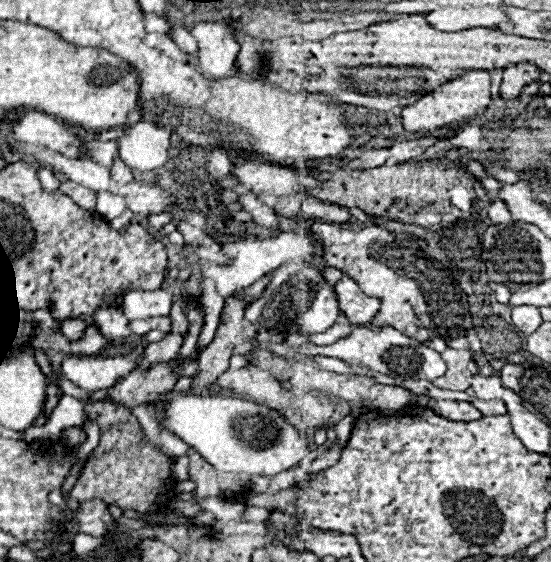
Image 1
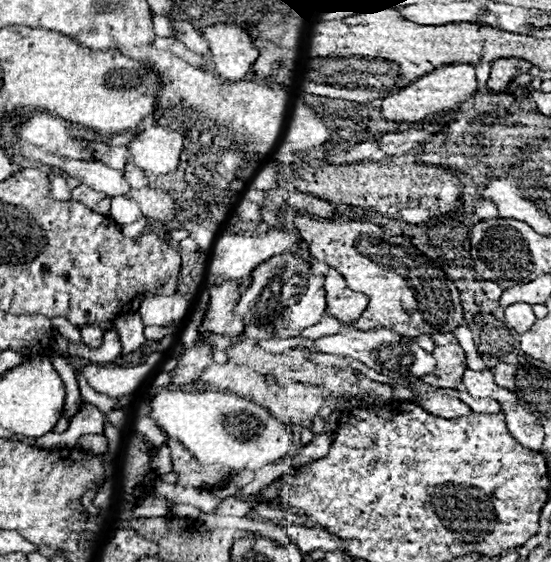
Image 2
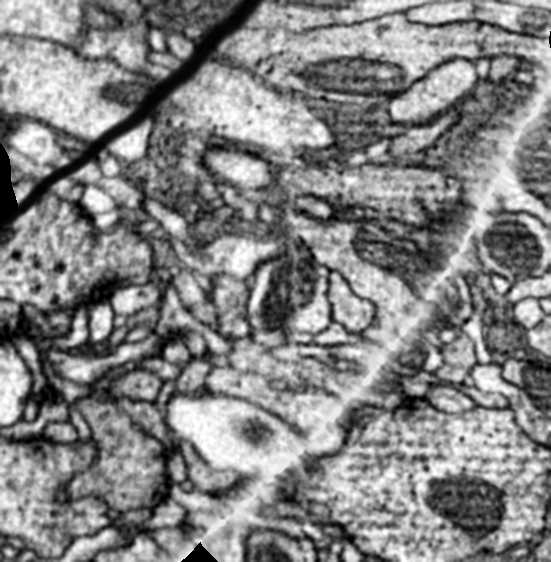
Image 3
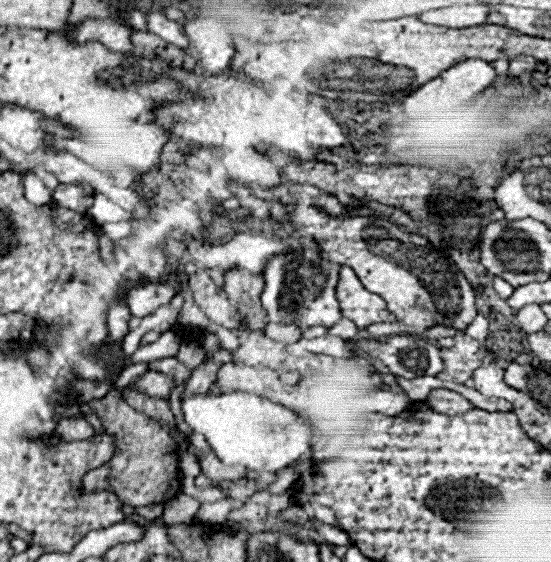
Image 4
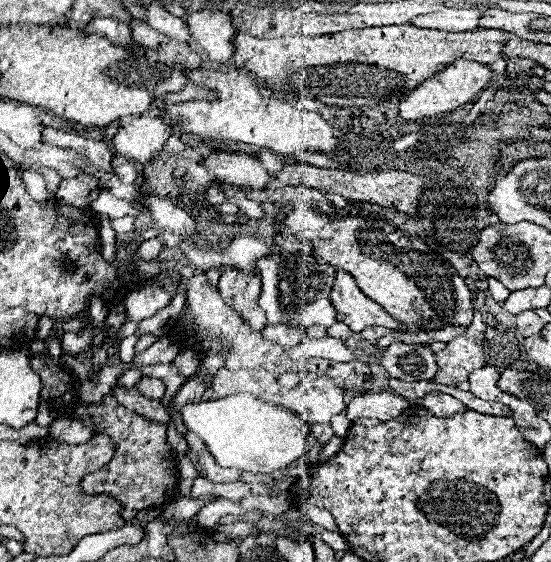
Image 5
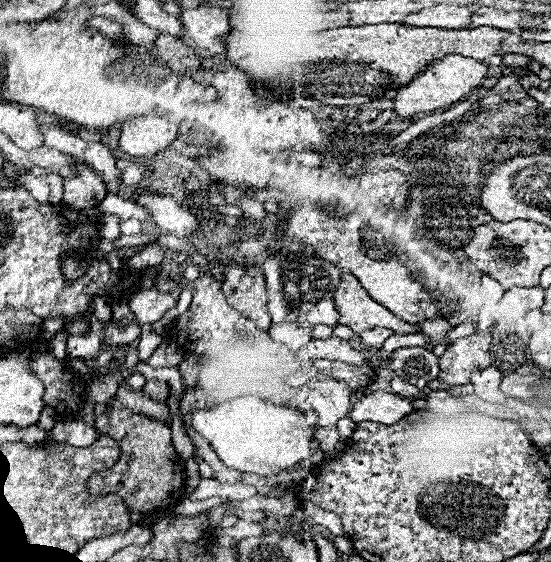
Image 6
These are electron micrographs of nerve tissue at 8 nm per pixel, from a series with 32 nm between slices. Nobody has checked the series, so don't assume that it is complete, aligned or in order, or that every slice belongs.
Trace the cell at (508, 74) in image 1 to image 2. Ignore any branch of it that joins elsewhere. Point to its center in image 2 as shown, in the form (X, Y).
(504, 70)

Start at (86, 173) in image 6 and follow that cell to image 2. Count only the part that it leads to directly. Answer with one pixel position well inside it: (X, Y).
(95, 202)

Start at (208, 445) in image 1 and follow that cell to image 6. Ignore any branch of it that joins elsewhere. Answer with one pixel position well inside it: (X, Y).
(253, 437)

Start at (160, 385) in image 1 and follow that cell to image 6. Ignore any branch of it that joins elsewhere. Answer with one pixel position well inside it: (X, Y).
(156, 390)

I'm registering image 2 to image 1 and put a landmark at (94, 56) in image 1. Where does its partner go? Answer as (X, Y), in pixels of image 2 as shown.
(107, 61)

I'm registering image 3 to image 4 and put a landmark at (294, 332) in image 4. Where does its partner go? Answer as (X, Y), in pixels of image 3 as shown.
(283, 337)

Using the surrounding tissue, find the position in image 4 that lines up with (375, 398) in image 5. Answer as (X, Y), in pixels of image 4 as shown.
(379, 394)

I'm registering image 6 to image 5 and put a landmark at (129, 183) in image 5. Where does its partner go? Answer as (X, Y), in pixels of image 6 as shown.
(134, 186)

